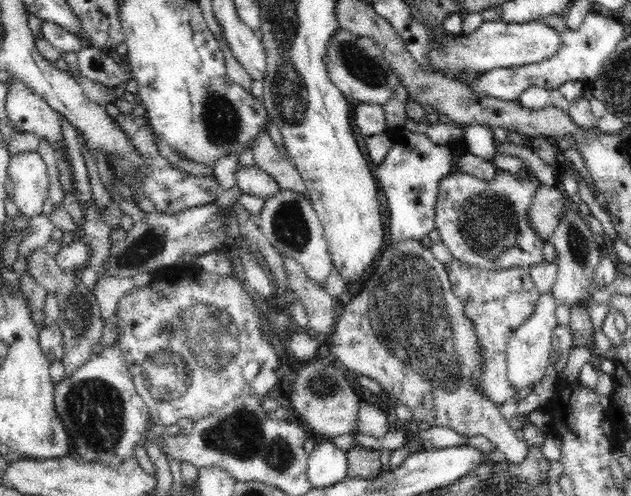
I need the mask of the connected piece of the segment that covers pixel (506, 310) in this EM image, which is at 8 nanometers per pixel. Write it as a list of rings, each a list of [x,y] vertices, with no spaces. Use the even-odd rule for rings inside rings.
[[[456,258],[446,263],[444,267],[448,271],[454,293],[464,301],[464,313],[473,323],[478,343],[484,349],[482,376],[478,387],[494,405],[502,406],[504,403],[510,403],[520,388],[510,384],[507,379],[508,341],[512,333],[532,316],[540,296],[532,281],[530,267],[515,266],[509,269],[488,270],[463,263]]]

